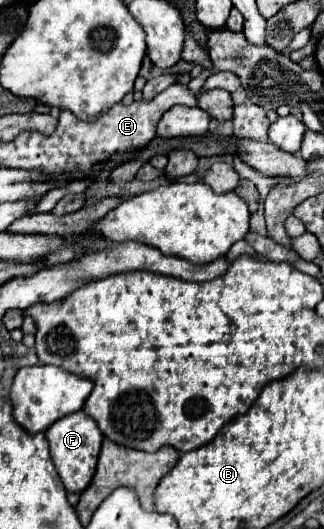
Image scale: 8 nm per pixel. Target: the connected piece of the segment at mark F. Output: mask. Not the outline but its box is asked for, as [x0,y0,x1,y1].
[46,411,104,493]

